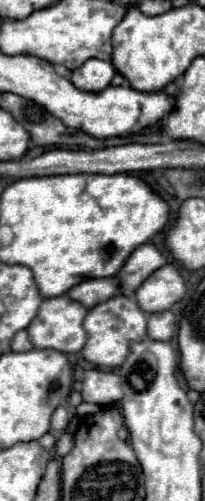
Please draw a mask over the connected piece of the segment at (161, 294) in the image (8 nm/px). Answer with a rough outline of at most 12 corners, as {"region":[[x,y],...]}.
{"region":[[173,264],[155,270],[137,290],[143,312],[163,312],[185,296]]}

